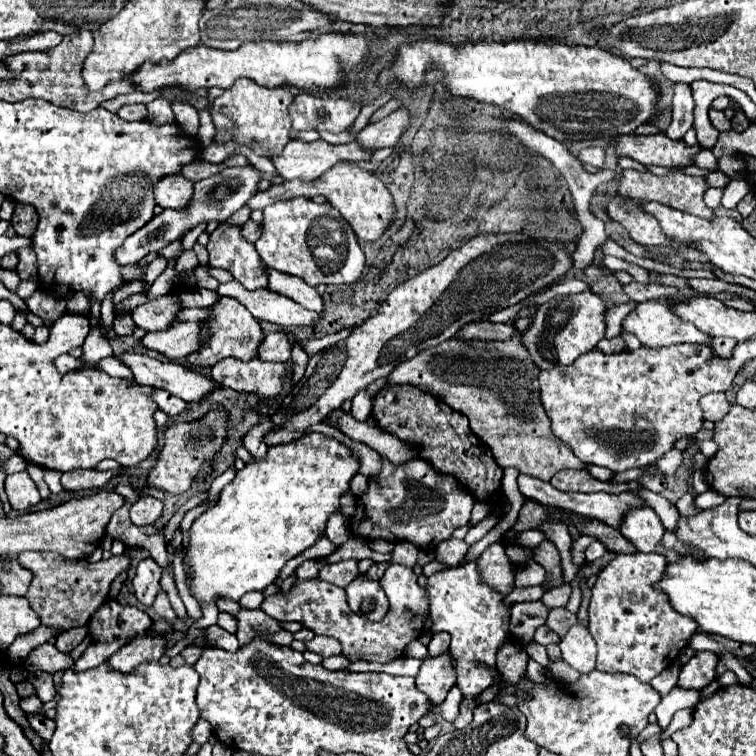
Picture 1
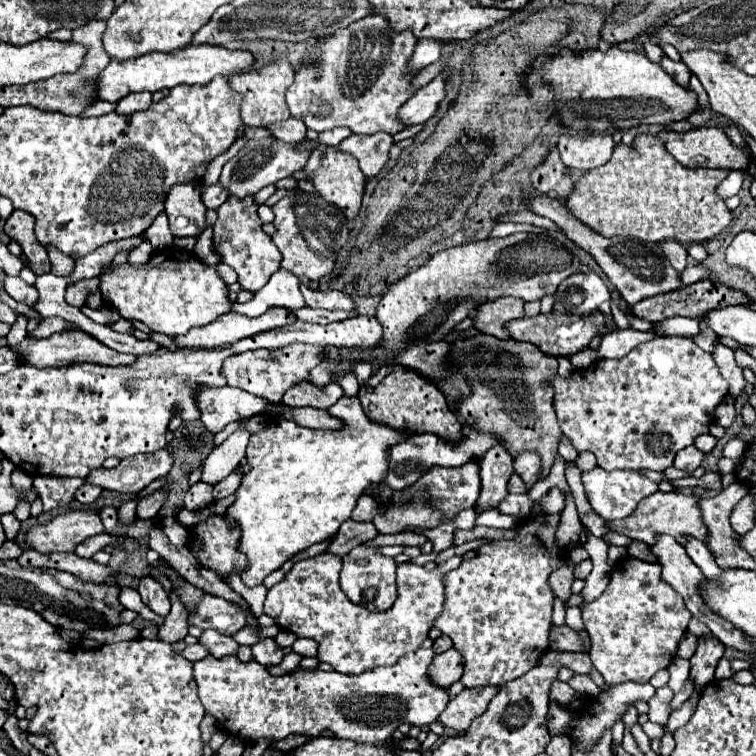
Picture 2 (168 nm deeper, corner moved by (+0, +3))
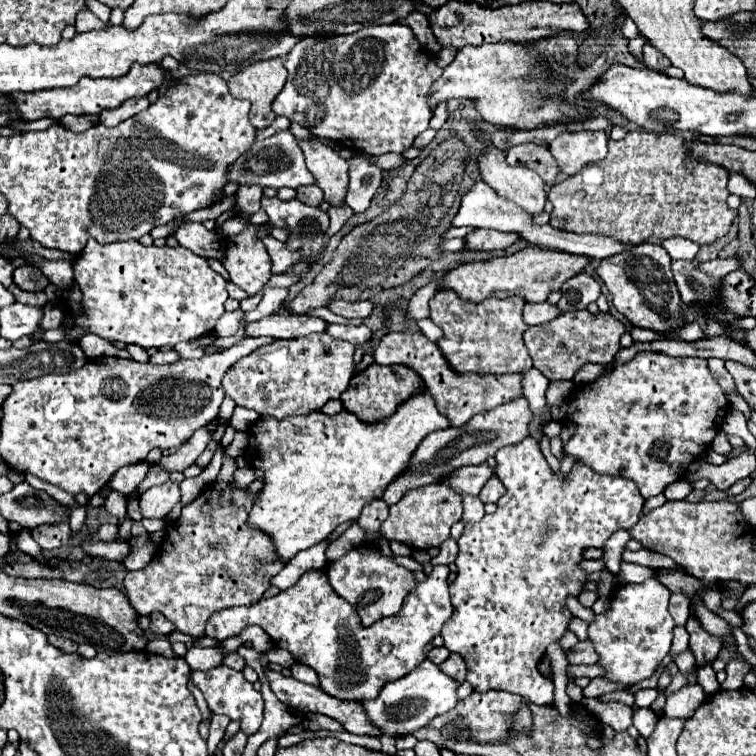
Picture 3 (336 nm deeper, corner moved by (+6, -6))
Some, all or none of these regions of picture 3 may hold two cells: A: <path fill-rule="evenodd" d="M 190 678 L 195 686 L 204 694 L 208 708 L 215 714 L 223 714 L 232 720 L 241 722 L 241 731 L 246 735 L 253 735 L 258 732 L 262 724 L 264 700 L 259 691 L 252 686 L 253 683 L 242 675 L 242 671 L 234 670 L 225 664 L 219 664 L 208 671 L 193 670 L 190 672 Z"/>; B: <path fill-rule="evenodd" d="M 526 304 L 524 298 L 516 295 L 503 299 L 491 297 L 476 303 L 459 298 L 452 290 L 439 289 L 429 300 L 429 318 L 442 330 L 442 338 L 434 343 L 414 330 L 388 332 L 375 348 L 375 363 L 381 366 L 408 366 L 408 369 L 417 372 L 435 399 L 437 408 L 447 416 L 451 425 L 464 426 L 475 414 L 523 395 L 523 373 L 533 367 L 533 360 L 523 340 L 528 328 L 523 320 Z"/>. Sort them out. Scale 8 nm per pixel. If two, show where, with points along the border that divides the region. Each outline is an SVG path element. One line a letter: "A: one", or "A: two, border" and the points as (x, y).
A: one
B: two, border (435, 342), (447, 363), (458, 372), (474, 372), (479, 375), (516, 371), (522, 373)

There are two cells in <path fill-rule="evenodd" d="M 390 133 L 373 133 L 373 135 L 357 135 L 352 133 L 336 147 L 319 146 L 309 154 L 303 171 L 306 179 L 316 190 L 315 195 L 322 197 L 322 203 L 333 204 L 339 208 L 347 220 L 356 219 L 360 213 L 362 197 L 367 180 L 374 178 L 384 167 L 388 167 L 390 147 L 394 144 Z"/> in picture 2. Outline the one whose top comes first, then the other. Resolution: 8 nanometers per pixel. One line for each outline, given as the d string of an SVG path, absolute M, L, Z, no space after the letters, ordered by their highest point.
M352 133L337 145L339 151L348 153L358 160L359 168L367 177L374 178L384 167L388 167L390 147L394 144L390 133L373 133L373 135L357 135Z
M319 146L317 150L309 154L309 158L303 168L306 179L316 190L315 195L322 197L322 203L333 204L339 208L347 220L356 219L360 213L362 197L367 183L367 177L359 168L358 160L348 153L339 151L336 147Z

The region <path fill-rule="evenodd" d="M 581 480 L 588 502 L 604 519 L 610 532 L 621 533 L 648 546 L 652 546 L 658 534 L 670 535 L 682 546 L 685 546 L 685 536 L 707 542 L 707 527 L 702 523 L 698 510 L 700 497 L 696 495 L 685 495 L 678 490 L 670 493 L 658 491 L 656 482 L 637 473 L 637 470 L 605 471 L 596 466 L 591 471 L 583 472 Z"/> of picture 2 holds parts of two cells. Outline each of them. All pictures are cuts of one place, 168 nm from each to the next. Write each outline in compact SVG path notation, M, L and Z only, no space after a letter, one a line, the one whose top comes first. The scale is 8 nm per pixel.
M596 466L591 471L583 472L581 480L592 509L605 522L622 520L630 516L636 510L641 499L649 497L658 490L656 482L647 479L645 475L637 473L637 470L605 471L602 467Z
M657 490L649 497L641 499L630 516L622 520L605 522L605 525L610 532L621 533L632 540L647 543L648 546L652 546L658 534L670 535L682 546L685 546L685 536L696 537L707 542L707 527L702 523L701 513L698 510L699 498L696 495L685 495L678 490L670 493Z

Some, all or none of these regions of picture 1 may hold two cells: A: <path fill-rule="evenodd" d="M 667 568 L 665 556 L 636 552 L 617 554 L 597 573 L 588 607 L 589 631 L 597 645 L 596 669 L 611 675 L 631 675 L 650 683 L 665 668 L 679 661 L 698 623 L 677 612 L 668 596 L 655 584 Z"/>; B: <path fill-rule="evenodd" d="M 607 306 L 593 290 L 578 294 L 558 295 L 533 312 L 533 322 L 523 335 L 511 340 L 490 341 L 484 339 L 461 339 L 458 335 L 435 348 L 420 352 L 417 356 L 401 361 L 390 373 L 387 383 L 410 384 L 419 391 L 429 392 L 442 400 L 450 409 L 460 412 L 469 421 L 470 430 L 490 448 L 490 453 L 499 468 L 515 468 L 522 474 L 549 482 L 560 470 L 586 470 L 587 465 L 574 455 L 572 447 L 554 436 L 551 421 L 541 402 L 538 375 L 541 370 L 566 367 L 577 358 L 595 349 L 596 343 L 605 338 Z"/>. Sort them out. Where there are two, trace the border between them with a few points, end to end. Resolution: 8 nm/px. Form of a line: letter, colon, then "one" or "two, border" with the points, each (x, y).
A: one
B: two, border (523, 335), (522, 340), (527, 352), (541, 369)

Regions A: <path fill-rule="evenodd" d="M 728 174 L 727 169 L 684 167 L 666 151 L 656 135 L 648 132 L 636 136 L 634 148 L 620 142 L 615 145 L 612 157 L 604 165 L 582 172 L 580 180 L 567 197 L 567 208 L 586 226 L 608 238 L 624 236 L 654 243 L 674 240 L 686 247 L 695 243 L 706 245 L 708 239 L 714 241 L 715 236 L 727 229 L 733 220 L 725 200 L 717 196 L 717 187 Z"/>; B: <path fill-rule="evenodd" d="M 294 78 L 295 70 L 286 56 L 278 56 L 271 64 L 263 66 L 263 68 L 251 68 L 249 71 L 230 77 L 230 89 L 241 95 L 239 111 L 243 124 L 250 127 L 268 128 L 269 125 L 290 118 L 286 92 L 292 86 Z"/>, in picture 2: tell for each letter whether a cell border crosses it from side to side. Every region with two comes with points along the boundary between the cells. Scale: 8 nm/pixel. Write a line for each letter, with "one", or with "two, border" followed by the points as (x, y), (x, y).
A: one
B: one

